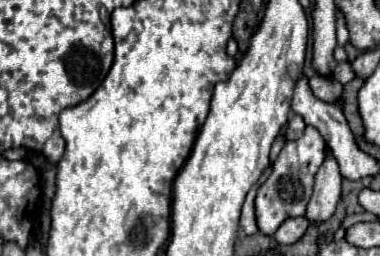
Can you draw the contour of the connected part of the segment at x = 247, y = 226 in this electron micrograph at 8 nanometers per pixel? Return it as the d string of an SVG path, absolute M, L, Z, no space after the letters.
M260 177L260 181L254 185L254 189L248 193L246 201L244 201L244 207L242 207L242 217L240 217L240 227L244 231L244 235L254 235L258 231L256 227L256 217L254 217L254 197L256 197L256 189L258 185L264 181L264 177Z

